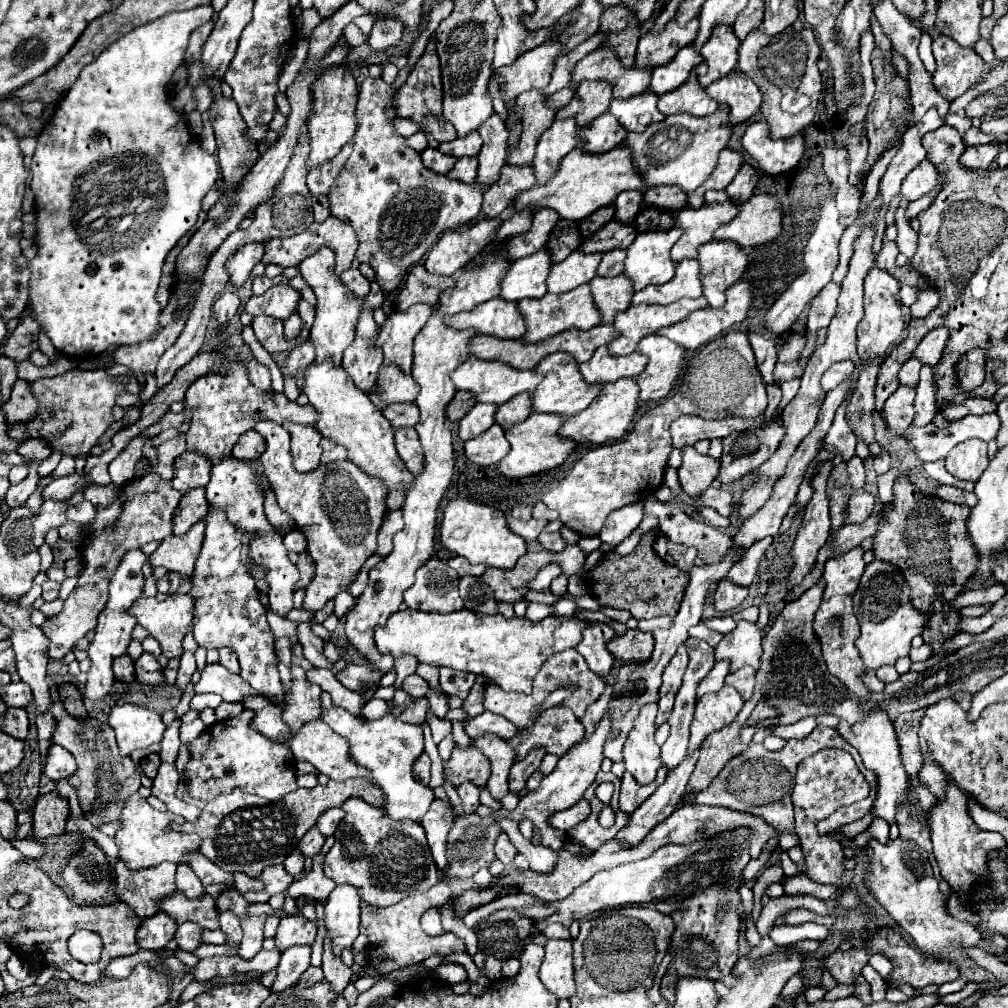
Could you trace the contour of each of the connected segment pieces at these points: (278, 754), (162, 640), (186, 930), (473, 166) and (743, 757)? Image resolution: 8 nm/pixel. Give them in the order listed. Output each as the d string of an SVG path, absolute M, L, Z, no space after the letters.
M244 710L236 718L216 722L204 734L190 742L192 760L186 768L188 788L194 798L210 800L220 794L240 788L248 794L258 794L268 800L278 800L284 794L296 790L296 760L286 746L286 740L270 740L256 732L250 722L252 710Z
M188 594L168 596L164 602L158 598L142 598L130 610L138 624L144 626L152 638L158 640L162 654L172 660L182 656L182 640L192 624L194 602Z
M186 922L186 924L178 926L174 940L178 942L178 948L182 948L186 952L194 952L194 948L200 946L200 932L202 932L202 928L198 924Z
M458 158L454 168L446 174L448 178L452 180L460 180L460 182L466 182L466 184L472 184L474 178L476 178L476 170L478 170L478 160L476 158Z
M816 726L806 738L788 740L788 744L786 744L780 752L770 752L770 750L766 750L762 744L750 744L740 756L732 758L732 760L726 764L726 768L716 776L716 780L714 780L706 790L688 796L686 802L688 802L688 804L726 806L726 808L750 812L750 814L754 814L754 816L764 818L764 820L766 820L770 826L774 826L778 832L788 832L788 834L792 834L792 832L794 832L792 800L790 800L792 784L794 784L794 778L792 778L792 776L796 776L796 768L798 768L798 764L800 764L804 758L816 754L816 752L822 750L822 748L842 748L842 750L850 752L850 754L854 756L854 760L856 760L860 771L866 776L870 787L873 787L870 796L868 796L864 802L856 802L852 804L852 806L842 806L842 808L838 808L832 816L828 816L828 818L824 818L822 822L816 824L820 836L832 834L832 832L836 832L840 826L844 826L844 824L848 824L848 822L854 822L854 820L860 820L860 818L864 818L864 816L872 810L874 800L876 800L878 785L875 773L866 769L864 764L860 762L858 750L852 748L852 746L838 734L838 730L828 728L828 726Z

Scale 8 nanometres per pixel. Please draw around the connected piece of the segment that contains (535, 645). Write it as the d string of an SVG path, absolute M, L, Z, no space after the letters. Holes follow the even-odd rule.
M400 610L388 618L386 626L376 628L374 640L382 654L390 652L394 658L414 654L420 662L448 666L472 674L486 676L504 690L532 692L532 680L540 666L554 654L576 648L582 640L586 622L578 618L544 618L530 622L528 618L504 618L500 614L480 616L470 610L450 614L430 614L422 610ZM536 630L536 632L534 632ZM540 652L540 656L538 656Z

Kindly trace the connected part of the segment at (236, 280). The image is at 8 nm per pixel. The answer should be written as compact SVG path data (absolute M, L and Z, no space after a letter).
M256 242L246 244L238 252L234 252L234 256L226 262L226 272L230 276L230 284L242 286L248 280L252 268L260 262L262 254L264 254L264 248L262 248L262 244L256 244Z

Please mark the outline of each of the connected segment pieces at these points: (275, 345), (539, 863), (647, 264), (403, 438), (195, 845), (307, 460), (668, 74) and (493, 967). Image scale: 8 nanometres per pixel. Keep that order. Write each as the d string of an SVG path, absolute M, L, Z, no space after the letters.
M256 316L252 328L254 328L254 334L256 334L258 342L268 350L268 354L274 354L274 352L290 352L292 348L304 344L302 338L288 340L284 336L284 322L270 320L268 316Z
M500 820L500 826L502 826L504 832L508 834L510 842L518 848L518 852L528 858L532 870L536 870L536 872L540 872L540 874L546 874L548 868L554 868L556 862L560 860L560 856L558 856L554 850L546 848L546 846L534 848L534 844L530 844L530 842L520 834L518 826L516 826L516 824L510 824L510 820Z
M674 226L666 232L640 232L628 246L624 274L634 282L634 290L650 284L666 284L674 278L676 264L670 258L672 246L682 236L682 228Z
M414 428L396 430L396 448L406 468L412 474L420 474L424 468L424 454L422 454L422 446Z
M132 794L128 798L118 822L122 824L122 830L116 834L116 844L120 848L118 858L130 870L142 870L142 868L158 866L162 862L186 864L184 854L198 852L200 844L202 844L202 840L192 840L192 836L184 836L180 832L172 832L170 824L178 822L178 818L172 812L156 812L140 794Z
M286 422L284 428L290 432L292 436L292 458L294 458L294 468L296 472L304 474L304 472L312 472L318 468L320 462L320 440L322 436L306 426L300 424L290 424Z
M694 44L684 46L684 48L674 56L674 60L672 60L670 64L666 64L666 66L662 66L662 68L656 68L656 70L652 72L652 86L650 86L650 90L656 92L656 94L672 92L674 88L682 86L682 84L688 80L692 68L698 66L702 60L704 60L704 58L702 58L702 54L696 52Z
M489 955L485 960L484 970L491 983L496 982L502 977L502 962L497 960L494 956Z

